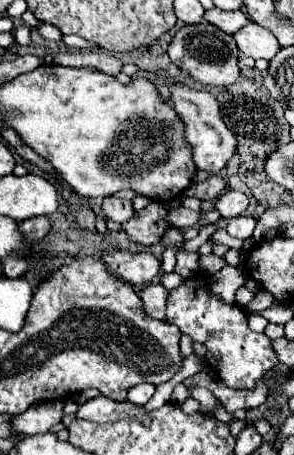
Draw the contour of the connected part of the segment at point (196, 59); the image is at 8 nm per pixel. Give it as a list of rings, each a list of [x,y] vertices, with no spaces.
[[[202,20],[200,24],[190,24],[190,26],[182,26],[170,46],[168,46],[168,56],[170,60],[186,70],[194,80],[202,82],[202,84],[210,84],[210,86],[228,86],[234,84],[240,76],[238,70],[238,48],[236,42],[230,34],[222,32],[220,28],[216,28],[214,24],[208,24],[206,20]]]

